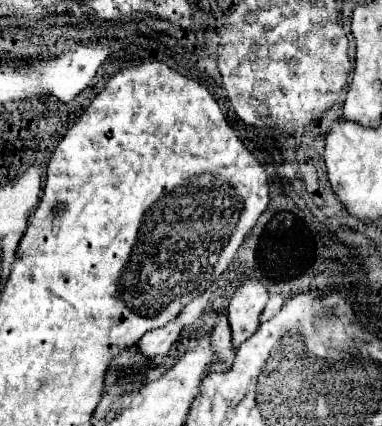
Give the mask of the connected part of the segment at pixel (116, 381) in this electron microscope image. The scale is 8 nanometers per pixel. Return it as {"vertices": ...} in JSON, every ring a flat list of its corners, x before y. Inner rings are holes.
{"vertices":[[139,346,123,348,111,362,105,374,105,394,107,396,125,396,131,394,135,382,141,380,155,364,139,350]]}

